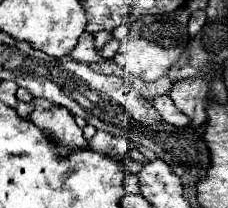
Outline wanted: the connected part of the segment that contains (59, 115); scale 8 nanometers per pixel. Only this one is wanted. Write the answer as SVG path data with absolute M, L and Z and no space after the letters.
M52 105L52 109L34 109L30 119L44 129L58 143L58 153L68 153L68 149L78 149L88 145L82 129L76 125L74 117L62 105Z

